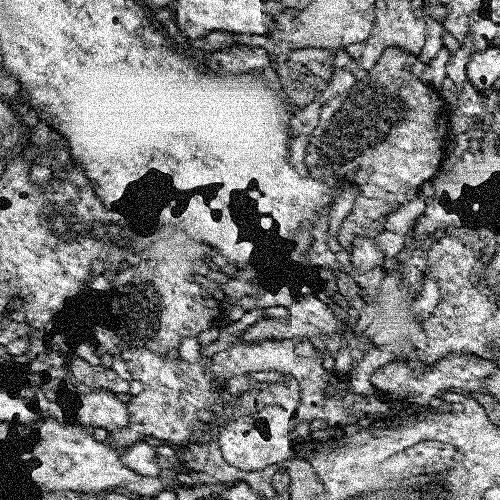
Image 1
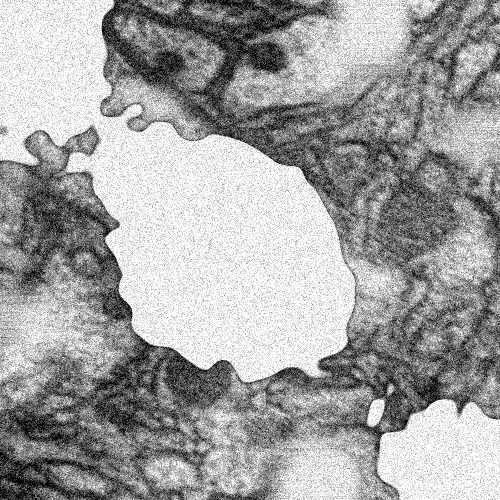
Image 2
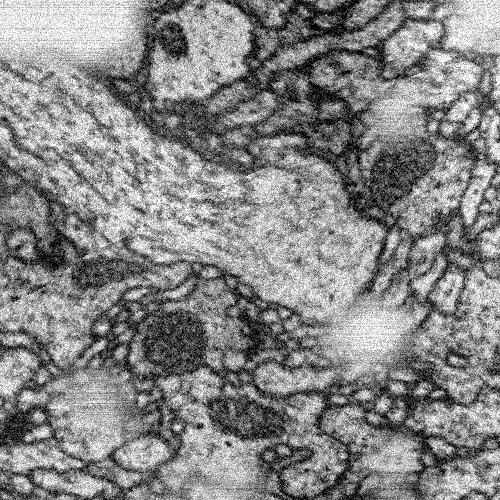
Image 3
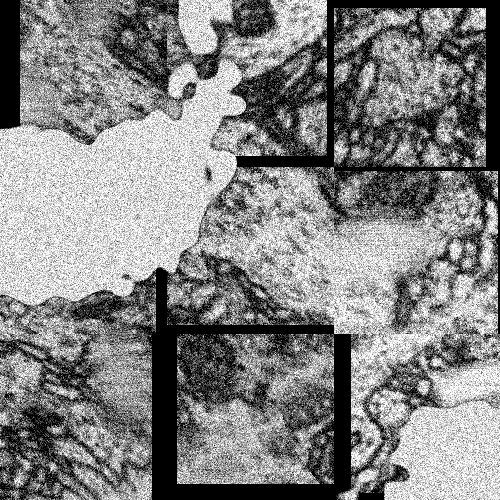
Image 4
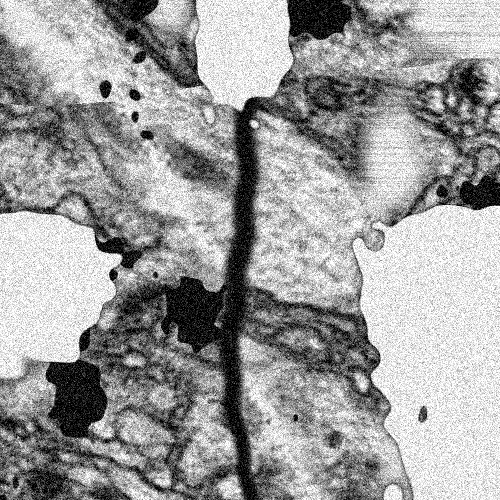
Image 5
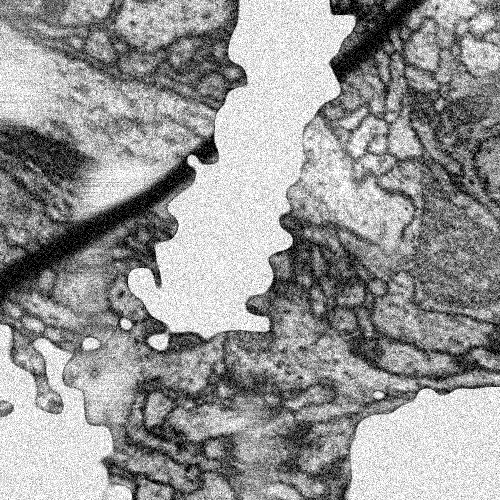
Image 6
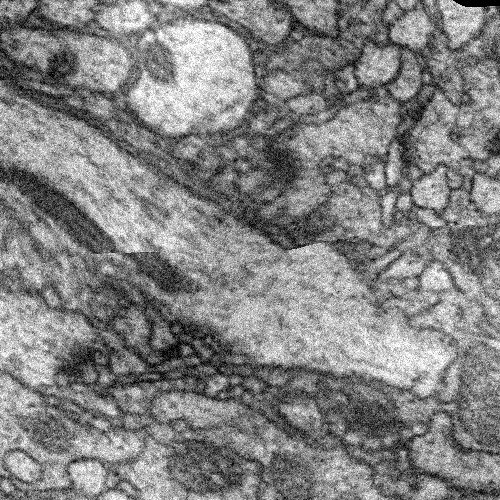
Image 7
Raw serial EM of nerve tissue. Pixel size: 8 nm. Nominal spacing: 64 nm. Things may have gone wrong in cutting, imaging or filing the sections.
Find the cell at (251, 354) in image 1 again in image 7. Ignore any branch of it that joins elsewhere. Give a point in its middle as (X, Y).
(198, 411)

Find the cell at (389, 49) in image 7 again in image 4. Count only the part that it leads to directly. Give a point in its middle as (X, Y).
(443, 13)

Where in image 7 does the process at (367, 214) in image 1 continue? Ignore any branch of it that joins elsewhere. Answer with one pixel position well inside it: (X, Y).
(351, 217)

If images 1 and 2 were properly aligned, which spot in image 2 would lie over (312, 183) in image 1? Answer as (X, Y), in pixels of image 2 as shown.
(379, 275)

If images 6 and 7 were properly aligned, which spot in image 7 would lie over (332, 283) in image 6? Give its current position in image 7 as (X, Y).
(366, 427)

